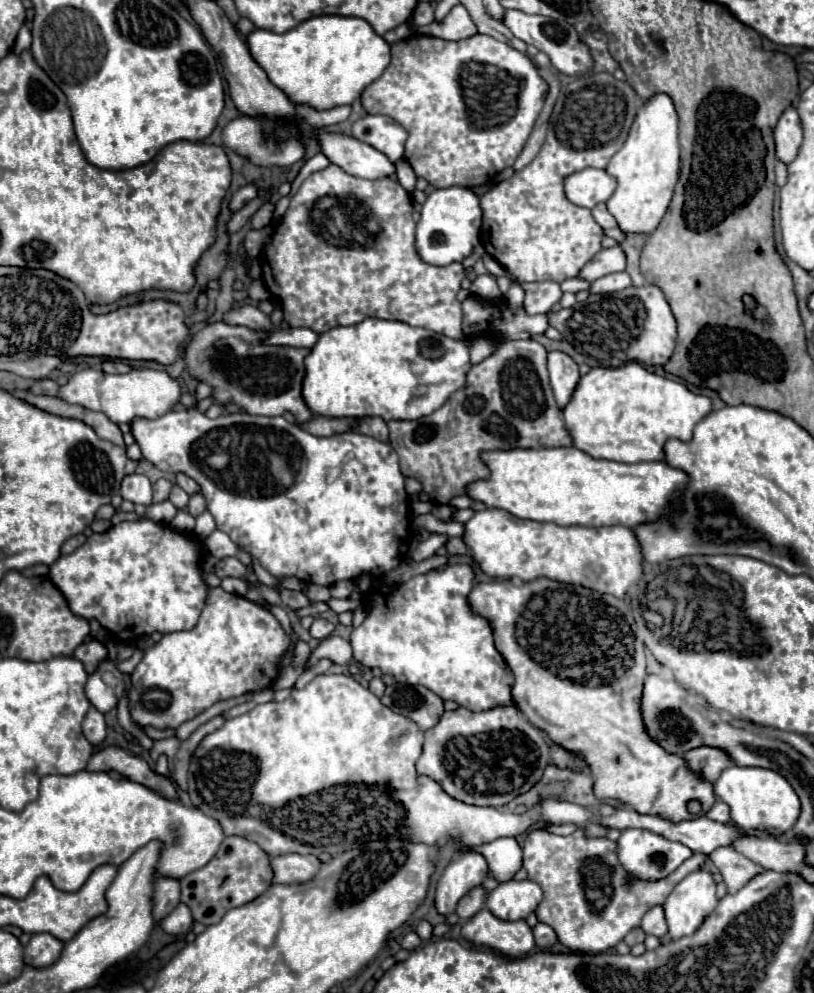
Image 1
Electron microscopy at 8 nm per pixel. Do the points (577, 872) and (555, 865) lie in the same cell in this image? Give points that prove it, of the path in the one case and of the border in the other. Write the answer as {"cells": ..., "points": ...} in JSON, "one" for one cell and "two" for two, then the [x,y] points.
{"cells":"one","points":[[564,871]]}

